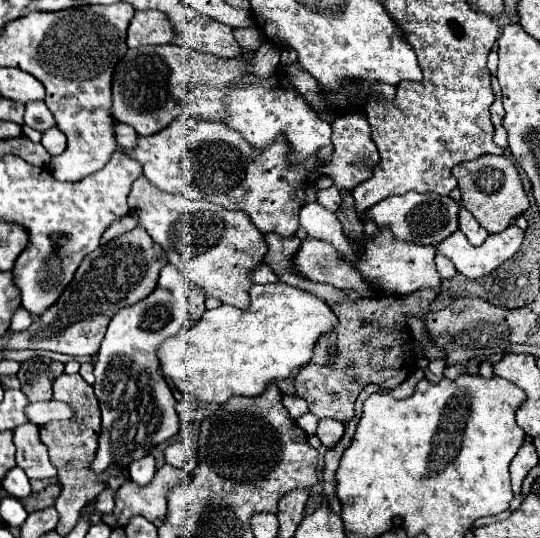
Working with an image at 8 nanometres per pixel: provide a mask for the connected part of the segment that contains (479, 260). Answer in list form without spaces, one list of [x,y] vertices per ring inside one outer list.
[[[509,225],[503,233],[489,235],[483,245],[473,247],[461,231],[455,231],[437,245],[437,251],[449,257],[459,273],[477,279],[511,259],[519,251],[521,239],[523,231],[517,225]]]

